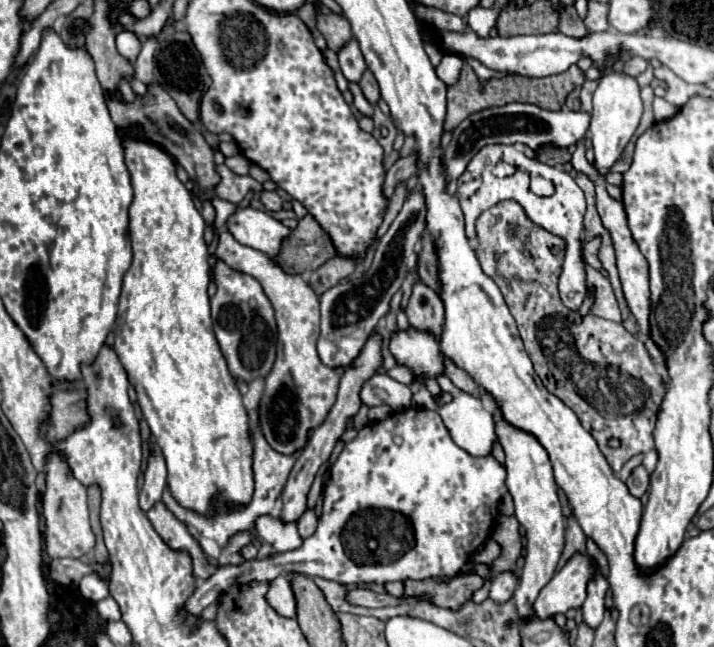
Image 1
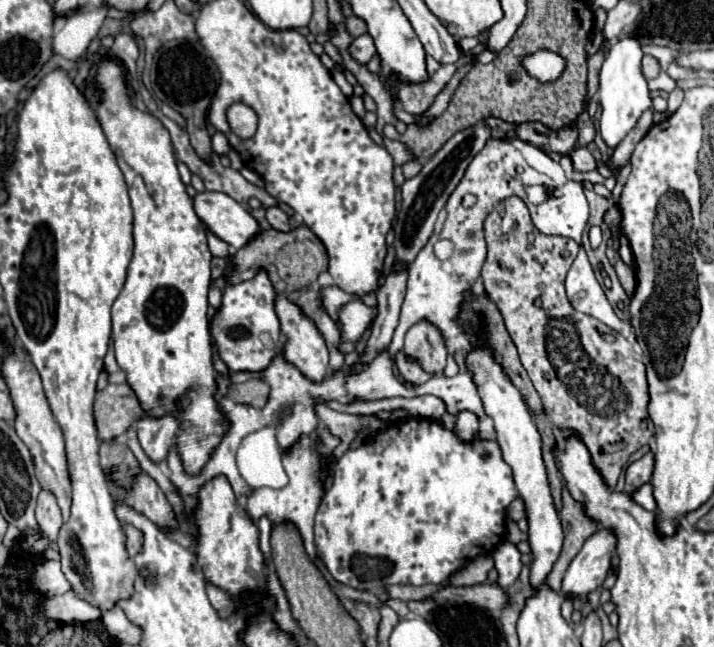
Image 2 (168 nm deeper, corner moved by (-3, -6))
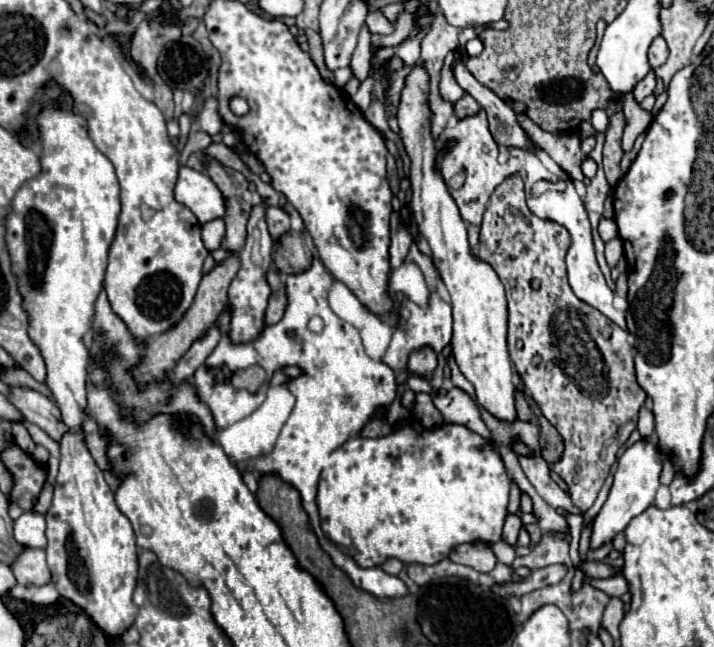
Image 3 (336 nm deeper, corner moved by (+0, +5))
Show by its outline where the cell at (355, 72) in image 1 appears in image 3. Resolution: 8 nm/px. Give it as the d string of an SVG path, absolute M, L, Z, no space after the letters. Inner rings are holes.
M374 11L374 13L368 13L366 17L366 25L370 29L370 33L380 33L380 35L388 35L394 31L394 25L380 13L380 11Z

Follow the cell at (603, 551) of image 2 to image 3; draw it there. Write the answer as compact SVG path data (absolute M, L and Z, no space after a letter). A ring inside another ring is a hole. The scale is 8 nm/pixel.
M640 439L638 443L634 443L632 447L626 449L626 453L618 461L618 471L614 475L614 485L610 489L610 495L608 495L604 507L600 509L600 513L596 515L596 519L592 521L592 535L590 535L592 551L596 551L604 543L612 541L620 531L624 531L624 527L630 523L632 517L644 513L654 503L656 489L660 487L660 471L662 471L660 461L662 461L662 455L654 441Z

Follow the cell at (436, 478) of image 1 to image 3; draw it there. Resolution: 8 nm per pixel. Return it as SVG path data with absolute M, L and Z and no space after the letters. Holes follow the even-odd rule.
M410 421L390 435L376 439L352 437L340 445L328 457L328 465L320 475L316 505L326 537L346 549L362 569L380 567L388 559L398 559L404 565L436 565L446 559L456 545L500 541L508 491L510 479L504 461L488 439L464 425L444 423L426 429L420 421Z

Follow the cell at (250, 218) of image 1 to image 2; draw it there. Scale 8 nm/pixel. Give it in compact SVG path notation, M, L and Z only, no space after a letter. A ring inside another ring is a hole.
M199 192L193 198L193 208L201 222L233 250L245 246L249 238L261 232L257 220L223 192Z

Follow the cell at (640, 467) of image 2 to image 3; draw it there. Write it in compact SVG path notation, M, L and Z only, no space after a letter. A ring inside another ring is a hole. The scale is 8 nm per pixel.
M648 407L640 409L640 419L638 419L638 431L642 437L654 437L654 417Z

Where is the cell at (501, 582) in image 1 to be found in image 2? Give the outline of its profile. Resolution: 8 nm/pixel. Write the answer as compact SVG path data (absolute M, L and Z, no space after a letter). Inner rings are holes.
M505 540L495 548L493 558L495 558L495 568L499 572L499 586L509 588L519 578L521 552L517 550L517 546L513 542Z

